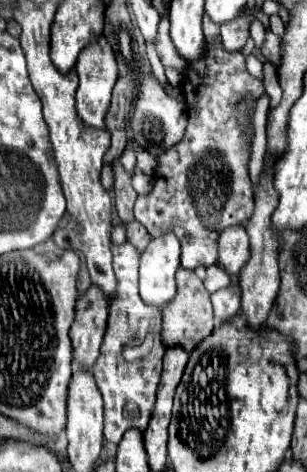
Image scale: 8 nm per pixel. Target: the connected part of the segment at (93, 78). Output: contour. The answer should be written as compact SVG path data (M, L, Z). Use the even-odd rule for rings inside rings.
M104 35L80 51L78 61L76 61L76 73L80 77L80 87L76 93L76 109L78 109L84 123L104 129L104 117L106 117L106 111L110 105L110 93L112 93L112 87L118 79L116 55Z

